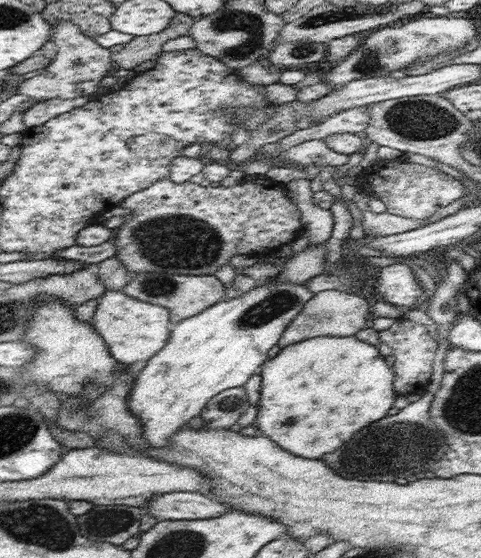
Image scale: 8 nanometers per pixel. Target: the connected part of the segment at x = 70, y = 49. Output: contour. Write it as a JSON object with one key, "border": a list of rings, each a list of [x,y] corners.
{"border":[[[59,18],[52,31],[52,39],[58,47],[57,55],[51,60],[51,64],[44,68],[40,76],[34,76],[34,78],[22,82],[17,89],[17,93],[27,94],[31,98],[38,98],[40,101],[48,98],[74,98],[92,95],[98,90],[99,85],[110,81],[109,72],[112,70],[112,53],[108,48],[100,46],[94,39],[80,32],[78,26],[71,20],[61,20]]]}

